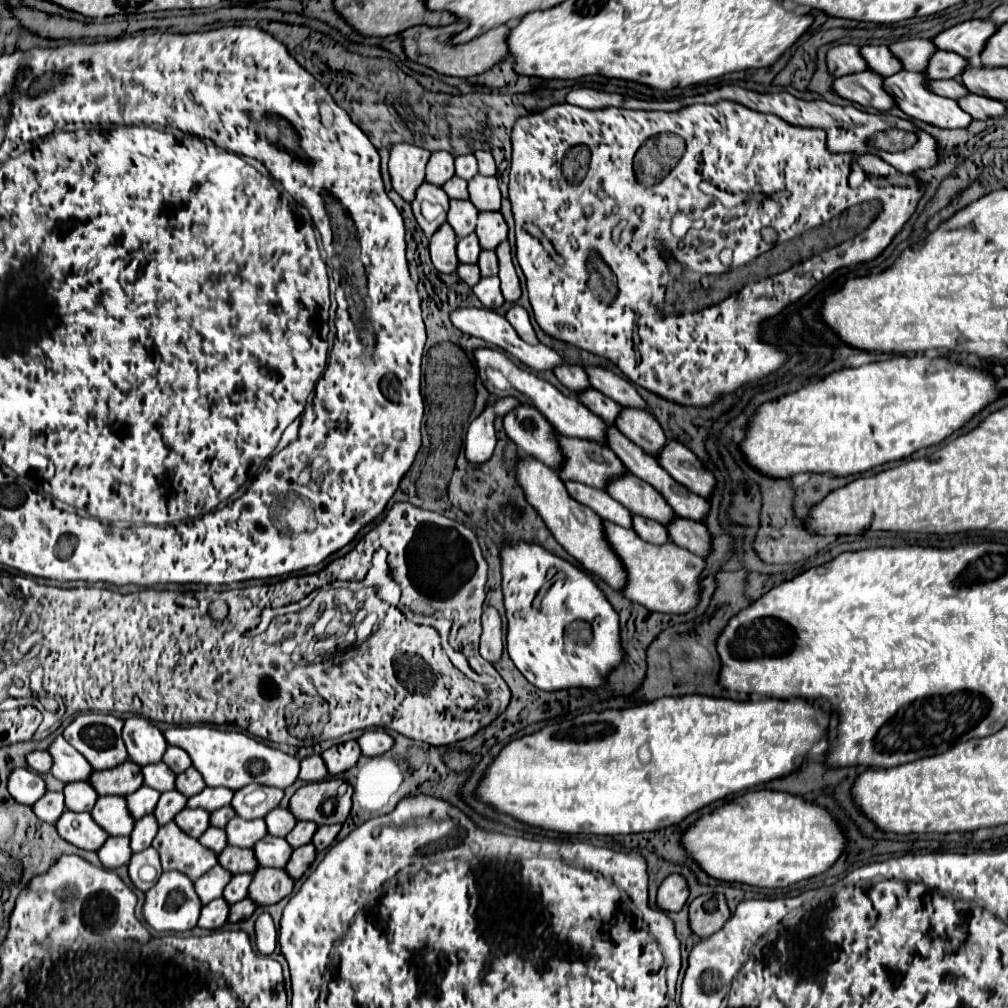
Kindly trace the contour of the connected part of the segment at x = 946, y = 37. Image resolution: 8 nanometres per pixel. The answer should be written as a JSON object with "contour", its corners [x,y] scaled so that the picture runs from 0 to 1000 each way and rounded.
{"contour":[[[960,20],[933,32],[925,42],[931,50],[948,52],[962,60],[964,56],[970,56],[974,52],[976,44],[986,32],[988,24],[984,24],[982,20]]]}

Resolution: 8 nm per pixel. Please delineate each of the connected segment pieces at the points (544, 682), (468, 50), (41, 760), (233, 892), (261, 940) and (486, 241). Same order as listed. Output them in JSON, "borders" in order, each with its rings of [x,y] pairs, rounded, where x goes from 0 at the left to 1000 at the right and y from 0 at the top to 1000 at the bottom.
{"borders":[[[[510,536],[496,546],[496,563],[498,563],[498,587],[502,603],[502,643],[512,659],[512,663],[528,677],[532,683],[550,687],[560,683],[591,683],[595,675],[603,671],[603,663],[609,663],[619,655],[615,647],[615,619],[611,605],[603,599],[601,591],[589,575],[575,563],[554,554],[552,550],[540,546],[534,540]]],[[[413,26],[413,28],[405,28],[401,30],[399,36],[399,48],[401,54],[405,56],[405,60],[425,65],[429,69],[433,69],[435,73],[440,75],[454,75],[454,77],[464,77],[464,75],[474,75],[478,71],[482,71],[484,67],[488,67],[490,63],[494,63],[496,60],[504,58],[504,46],[502,46],[502,36],[504,36],[506,28],[504,26],[496,26],[490,30],[480,32],[478,36],[462,42],[462,44],[454,44],[454,46],[446,46],[444,38],[448,34],[452,34],[450,26],[435,26],[435,28],[427,28],[427,26]]],[[[34,744],[34,746],[30,746],[30,748],[26,750],[26,758],[28,758],[32,764],[36,764],[36,766],[46,768],[46,766],[48,766],[48,762],[52,760],[52,752],[48,750],[48,746]]],[[[232,867],[226,875],[226,879],[222,881],[222,893],[226,897],[242,893],[246,889],[248,875],[250,875],[250,867]]],[[[266,905],[258,907],[254,917],[252,917],[252,937],[254,937],[254,942],[258,946],[270,946],[272,940],[274,940],[274,921],[272,921],[272,915],[270,915],[270,909]]],[[[476,210],[472,222],[472,234],[480,248],[490,248],[492,242],[504,236],[504,224],[496,210]]]]}

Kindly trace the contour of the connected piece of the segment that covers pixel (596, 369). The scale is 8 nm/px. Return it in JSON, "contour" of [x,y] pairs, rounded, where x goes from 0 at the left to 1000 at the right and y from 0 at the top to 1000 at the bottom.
{"contour":[[[579,363],[579,369],[583,371],[583,379],[589,387],[593,387],[599,393],[607,395],[615,403],[633,403],[633,405],[645,407],[643,401],[631,389],[629,381],[625,381],[623,377],[611,373],[609,369],[605,369],[597,363]]]}

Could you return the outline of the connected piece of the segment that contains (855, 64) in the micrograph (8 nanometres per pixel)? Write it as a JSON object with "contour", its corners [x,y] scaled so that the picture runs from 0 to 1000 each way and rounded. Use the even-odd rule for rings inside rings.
{"contour":[[[833,44],[823,48],[821,52],[821,71],[827,77],[833,75],[841,75],[841,73],[849,73],[859,69],[857,58],[851,52],[851,46],[845,44]]]}

